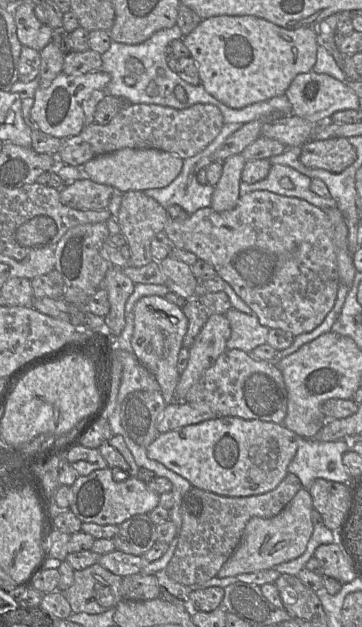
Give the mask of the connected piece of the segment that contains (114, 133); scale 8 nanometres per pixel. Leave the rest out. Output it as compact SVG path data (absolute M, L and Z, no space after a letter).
M197 103L184 109L155 104L131 104L109 124L92 123L84 126L78 135L63 140L56 158L59 163L82 167L96 157L121 149L157 149L186 159L204 150L219 134L223 124L221 112L211 104Z

